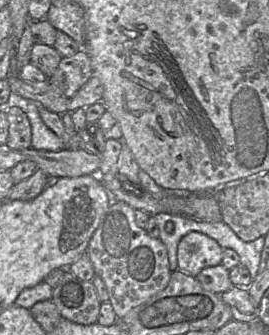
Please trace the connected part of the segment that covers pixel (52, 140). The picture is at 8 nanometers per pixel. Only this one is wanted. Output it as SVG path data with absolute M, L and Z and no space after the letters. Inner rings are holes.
M19 100L19 103L24 105L25 114L31 125L31 148L44 151L62 150L63 142L42 121L38 103L31 100Z

